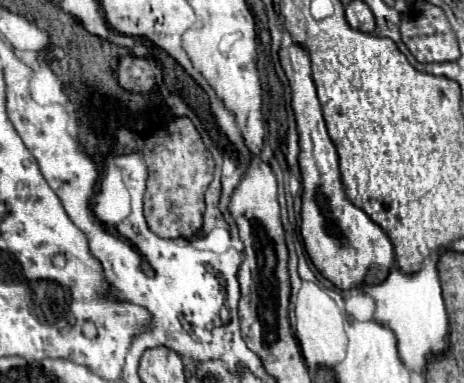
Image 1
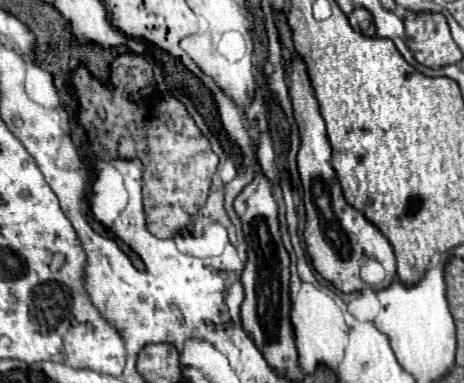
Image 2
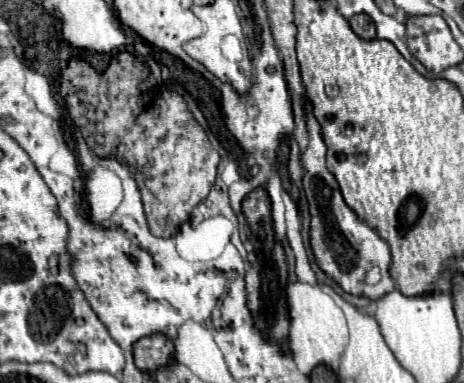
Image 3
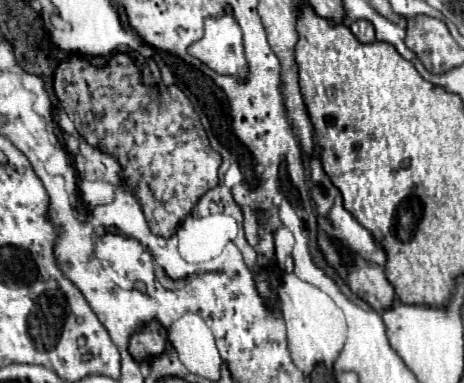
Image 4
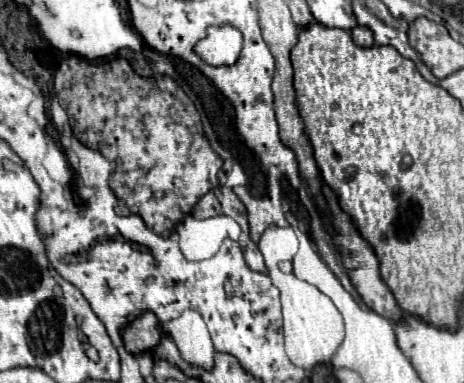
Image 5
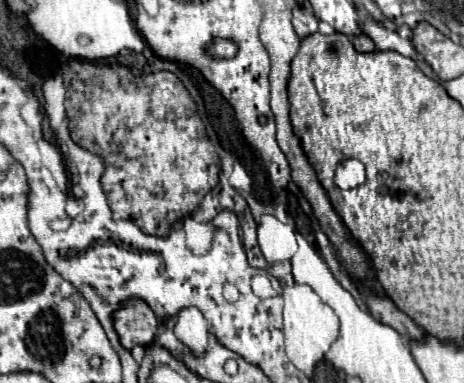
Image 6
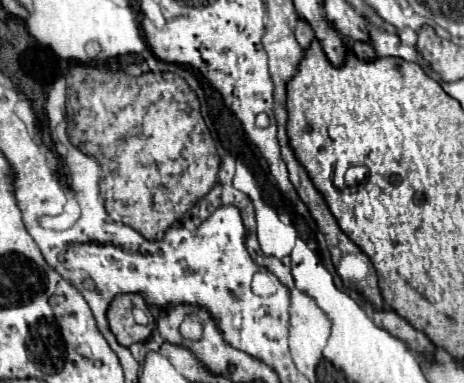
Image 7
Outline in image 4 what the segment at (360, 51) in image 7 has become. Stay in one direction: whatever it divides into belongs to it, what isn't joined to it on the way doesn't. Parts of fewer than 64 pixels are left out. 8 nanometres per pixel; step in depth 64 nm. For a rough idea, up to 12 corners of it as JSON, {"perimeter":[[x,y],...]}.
{"perimeter":[[366,20],[350,24],[352,34],[358,42],[370,44],[374,28]]}

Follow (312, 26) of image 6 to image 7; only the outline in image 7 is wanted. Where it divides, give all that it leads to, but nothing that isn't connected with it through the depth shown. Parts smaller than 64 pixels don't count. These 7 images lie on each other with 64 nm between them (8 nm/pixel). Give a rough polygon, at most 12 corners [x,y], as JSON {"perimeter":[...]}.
{"perimeter":[[298,20],[296,40],[304,50],[310,48],[314,32],[308,22]]}

